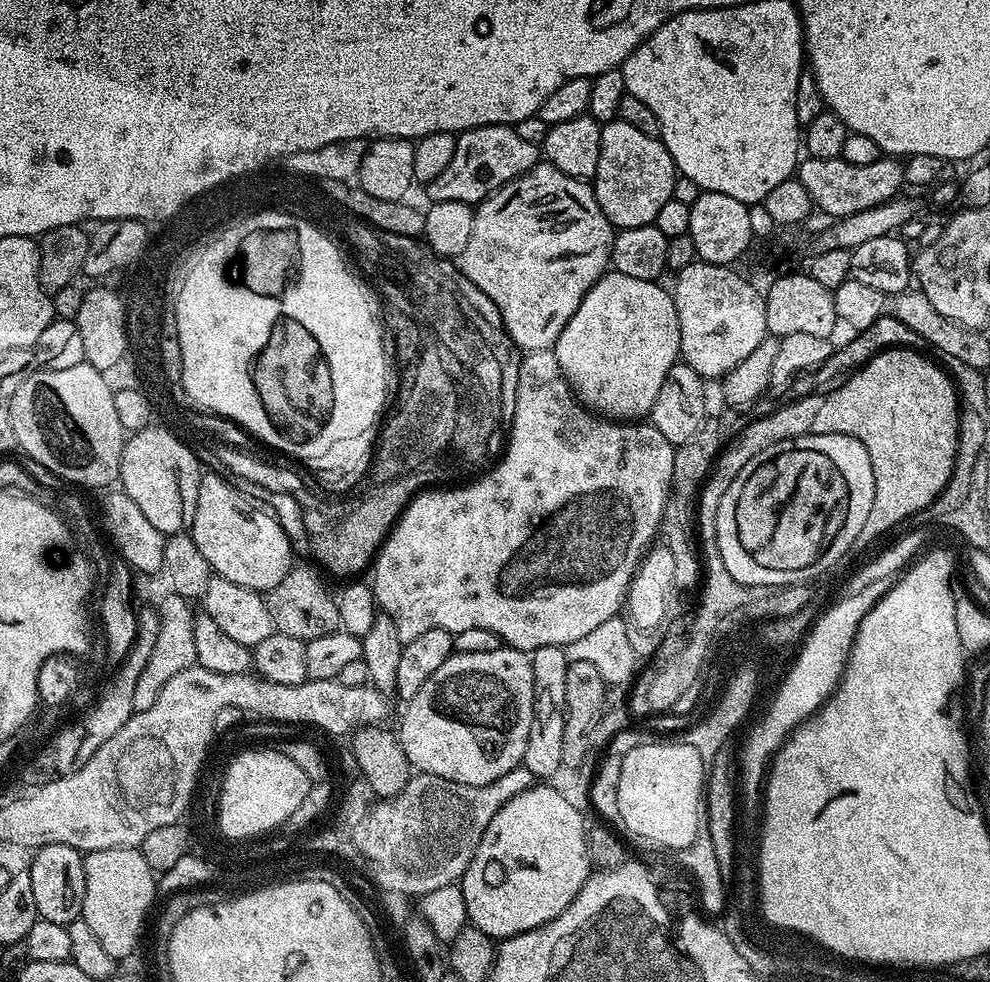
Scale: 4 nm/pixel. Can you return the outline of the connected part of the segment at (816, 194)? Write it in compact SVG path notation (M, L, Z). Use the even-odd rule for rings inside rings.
M804 158L798 164L798 179L810 194L813 205L821 208L828 218L853 216L862 210L870 210L886 204L901 191L902 164L896 158L881 158L870 162L870 166L854 166L845 160L813 160Z

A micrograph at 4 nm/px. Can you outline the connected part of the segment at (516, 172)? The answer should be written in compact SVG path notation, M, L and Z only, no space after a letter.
M491 124L490 126L471 128L456 136L454 155L450 158L450 163L446 165L446 170L442 170L442 174L438 174L438 178L434 178L426 186L429 196L427 199L432 202L462 202L475 206L487 196L497 192L503 184L508 184L522 173L528 172L535 164L541 163L541 160L541 145L524 141L516 133L515 127L506 124Z

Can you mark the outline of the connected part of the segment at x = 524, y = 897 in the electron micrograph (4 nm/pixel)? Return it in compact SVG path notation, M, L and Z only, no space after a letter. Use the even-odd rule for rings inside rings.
M533 786L510 798L510 802L506 802L506 806L494 814L474 850L474 858L470 858L470 866L466 866L464 876L458 883L462 898L466 898L469 925L499 942L558 918L558 914L562 914L570 902L574 902L578 890L582 890L593 871L592 859L588 857L585 813L574 810L574 806L564 801L558 795L558 790L551 786Z

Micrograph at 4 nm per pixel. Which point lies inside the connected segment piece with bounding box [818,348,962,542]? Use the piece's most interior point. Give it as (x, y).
(902, 407)

